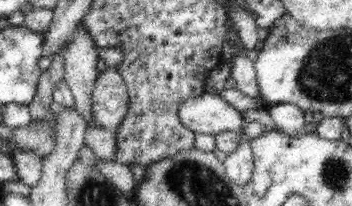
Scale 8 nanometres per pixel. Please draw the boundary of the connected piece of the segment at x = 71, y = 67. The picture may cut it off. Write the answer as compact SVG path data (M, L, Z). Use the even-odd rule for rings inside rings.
M82 20L72 36L73 40L69 41L67 52L63 56L65 57L63 60L64 79L71 87L77 113L84 118L88 128L91 128L91 126L95 127L91 96L99 74L96 67L99 60L99 48L82 24Z

